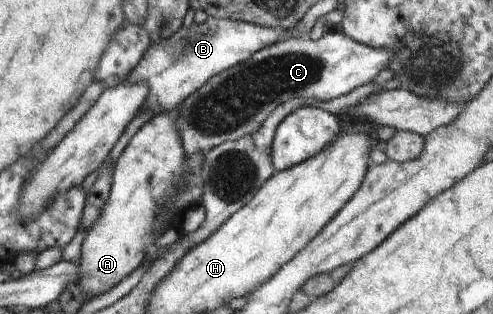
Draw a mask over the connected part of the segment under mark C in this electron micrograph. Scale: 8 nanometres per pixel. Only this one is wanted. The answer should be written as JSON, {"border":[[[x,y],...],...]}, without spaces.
{"border":[[[324,33],[318,40],[288,38],[255,52],[232,66],[184,99],[176,116],[176,130],[185,155],[212,150],[226,141],[238,140],[260,130],[272,112],[290,98],[329,101],[372,82],[388,68],[394,52],[372,48],[348,38],[344,33]]]}

